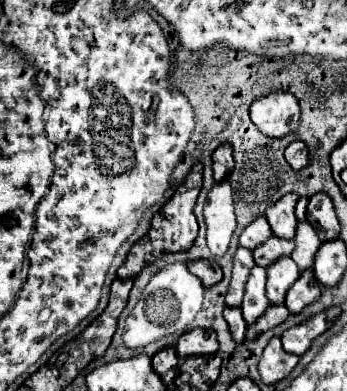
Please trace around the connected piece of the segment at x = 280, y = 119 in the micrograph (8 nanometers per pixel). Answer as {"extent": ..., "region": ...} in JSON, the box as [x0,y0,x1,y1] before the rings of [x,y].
{"extent":[250,90,300,138],"region":[[[286,90],[270,92],[252,102],[250,118],[266,136],[282,138],[298,128],[300,120],[298,100]]]}

